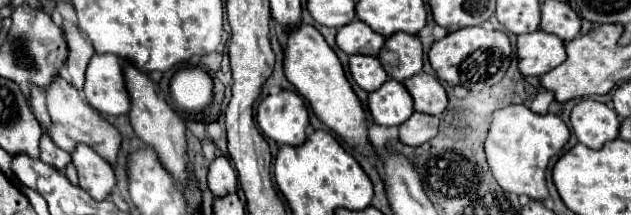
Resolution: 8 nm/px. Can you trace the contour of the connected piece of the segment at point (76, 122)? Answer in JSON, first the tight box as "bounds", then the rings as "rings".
{"bounds":[30,75,120,163],"rings":[[[56,75],[54,83],[44,89],[32,85],[30,107],[38,123],[44,127],[44,131],[60,149],[72,153],[72,147],[76,147],[76,143],[86,143],[108,163],[116,161],[120,149],[120,133],[108,121],[104,121],[102,115],[94,113],[94,109],[78,95],[78,91],[70,83],[66,83],[60,75]]]}

